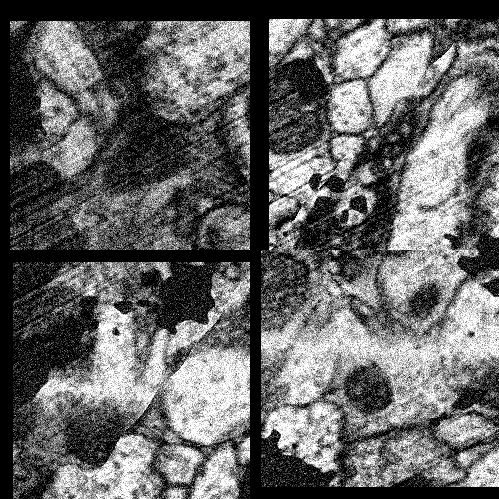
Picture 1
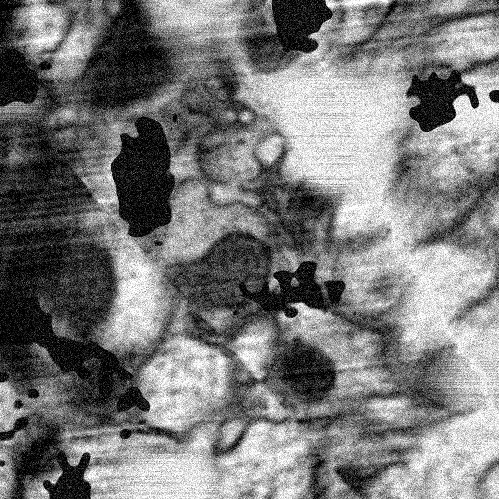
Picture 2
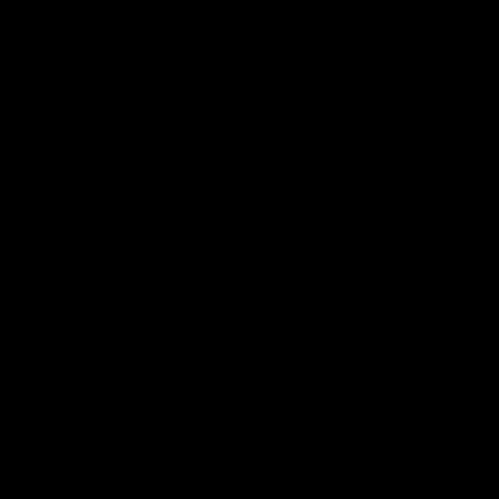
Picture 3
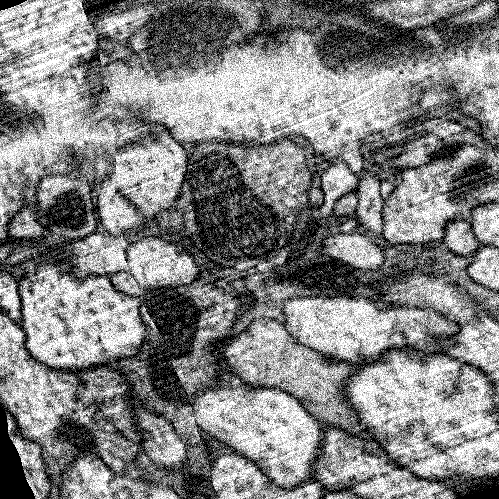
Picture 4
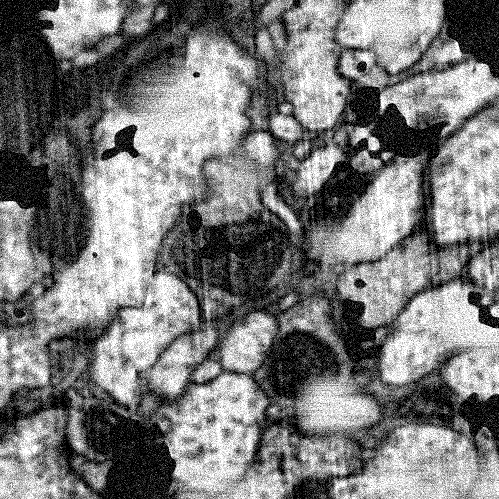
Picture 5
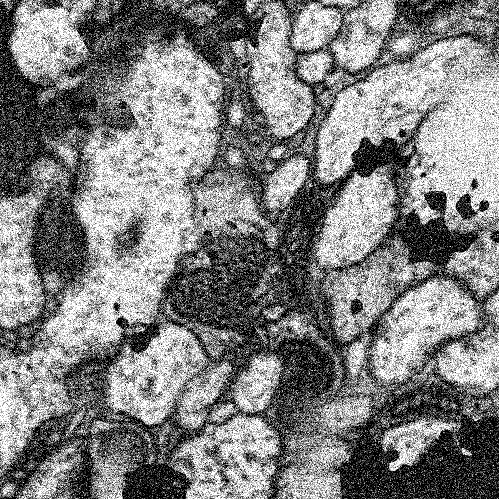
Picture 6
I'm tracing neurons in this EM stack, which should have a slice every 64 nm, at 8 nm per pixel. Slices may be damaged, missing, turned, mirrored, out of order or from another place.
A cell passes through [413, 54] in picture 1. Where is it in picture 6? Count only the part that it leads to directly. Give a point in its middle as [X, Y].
[365, 31]

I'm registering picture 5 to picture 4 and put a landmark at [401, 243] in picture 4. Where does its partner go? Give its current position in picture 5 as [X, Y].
[339, 118]

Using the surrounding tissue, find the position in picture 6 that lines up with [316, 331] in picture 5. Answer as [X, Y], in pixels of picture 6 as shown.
[311, 335]

